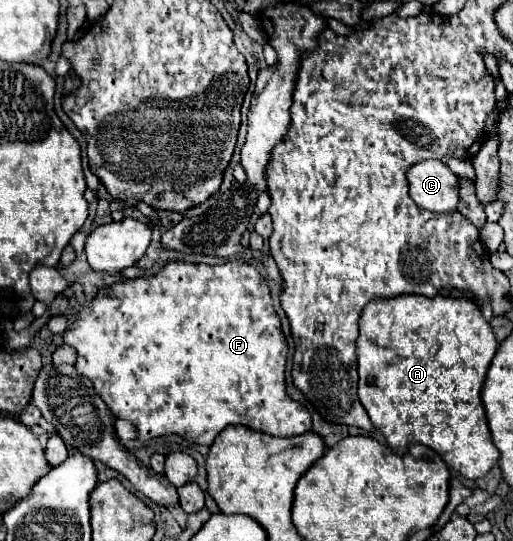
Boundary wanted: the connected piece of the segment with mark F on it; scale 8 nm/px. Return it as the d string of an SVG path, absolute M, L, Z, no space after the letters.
M174 260L168 262L158 274L154 276L142 276L136 280L122 280L112 286L100 288L100 292L84 302L76 314L76 320L68 326L64 332L64 344L72 346L76 350L76 370L78 374L90 378L94 384L94 392L104 400L104 404L110 408L110 412L116 418L124 418L130 424L136 426L138 430L138 440L150 440L154 436L166 436L166 434L178 434L186 438L188 442L196 444L206 444L210 446L214 438L228 426L228 424L242 424L260 432L268 432L272 436L296 436L302 432L308 432L312 428L312 418L310 412L306 410L304 404L292 400L286 390L286 356L288 356L288 344L286 336L282 332L282 322L276 310L272 308L272 294L266 284L266 280L260 278L258 270L246 262L232 260L226 264L218 266L208 266L208 264L192 264L192 262L182 262Z

